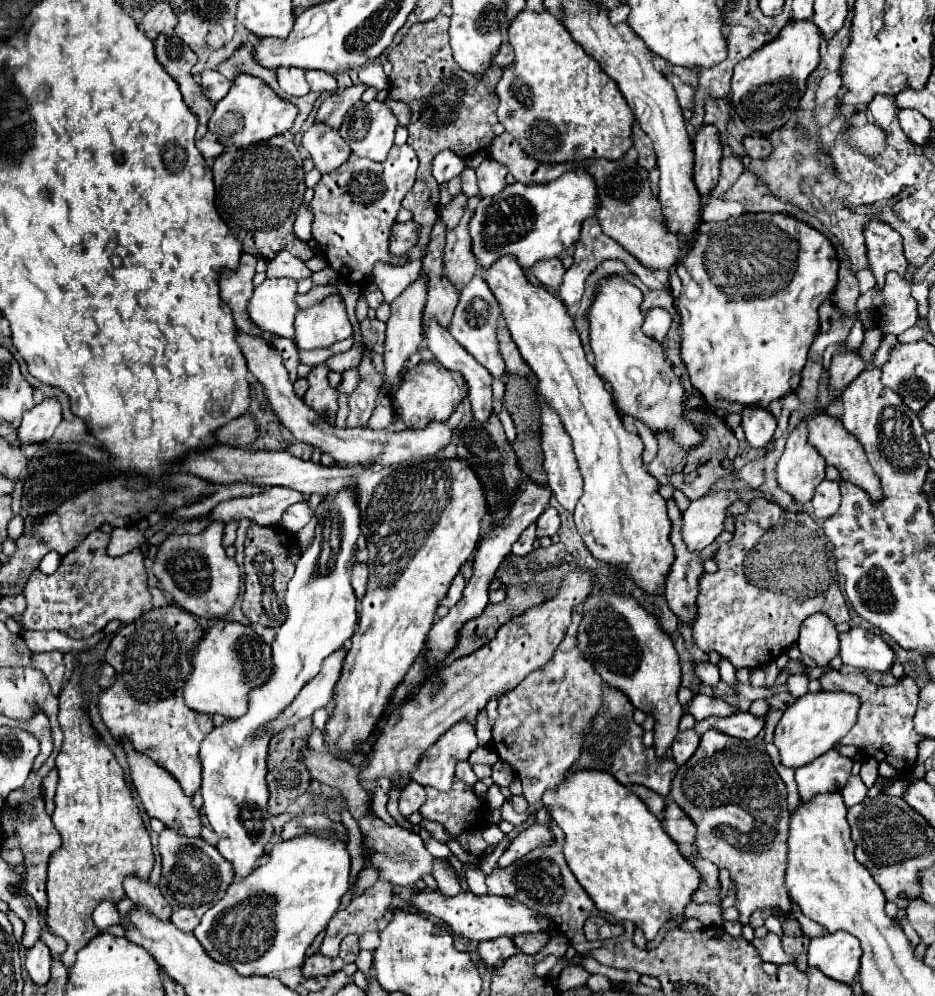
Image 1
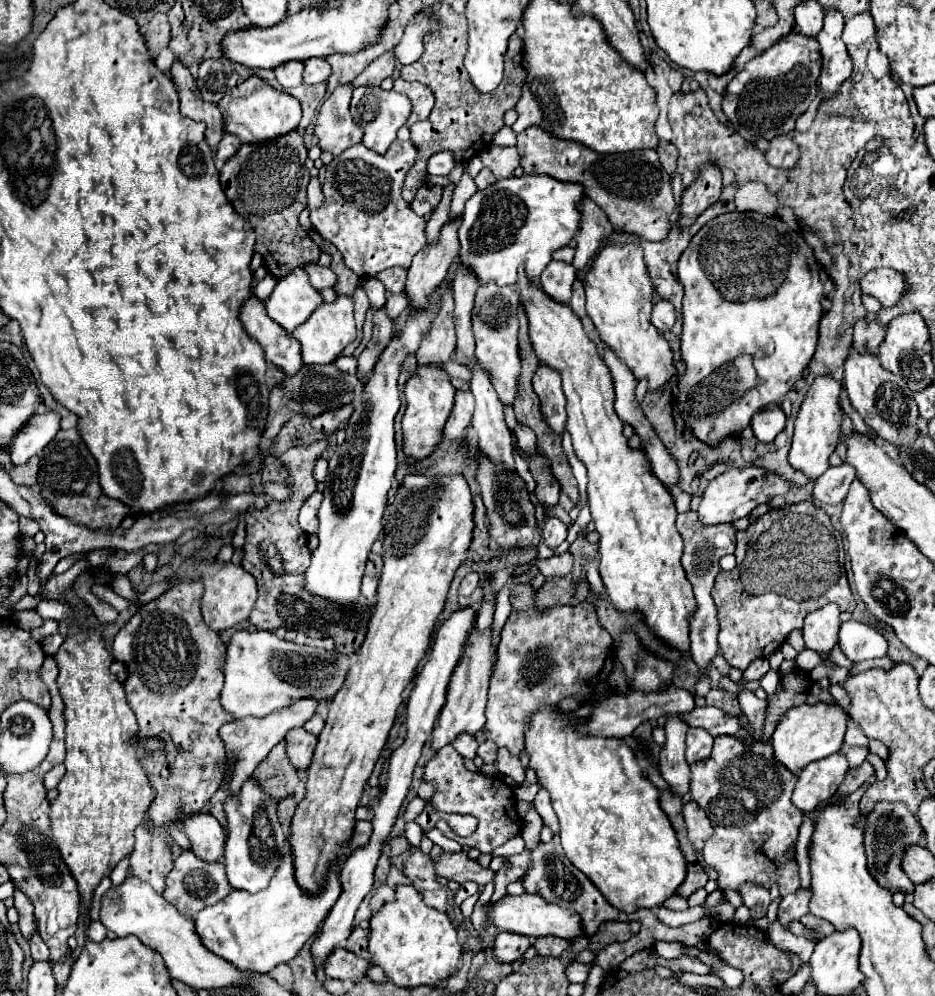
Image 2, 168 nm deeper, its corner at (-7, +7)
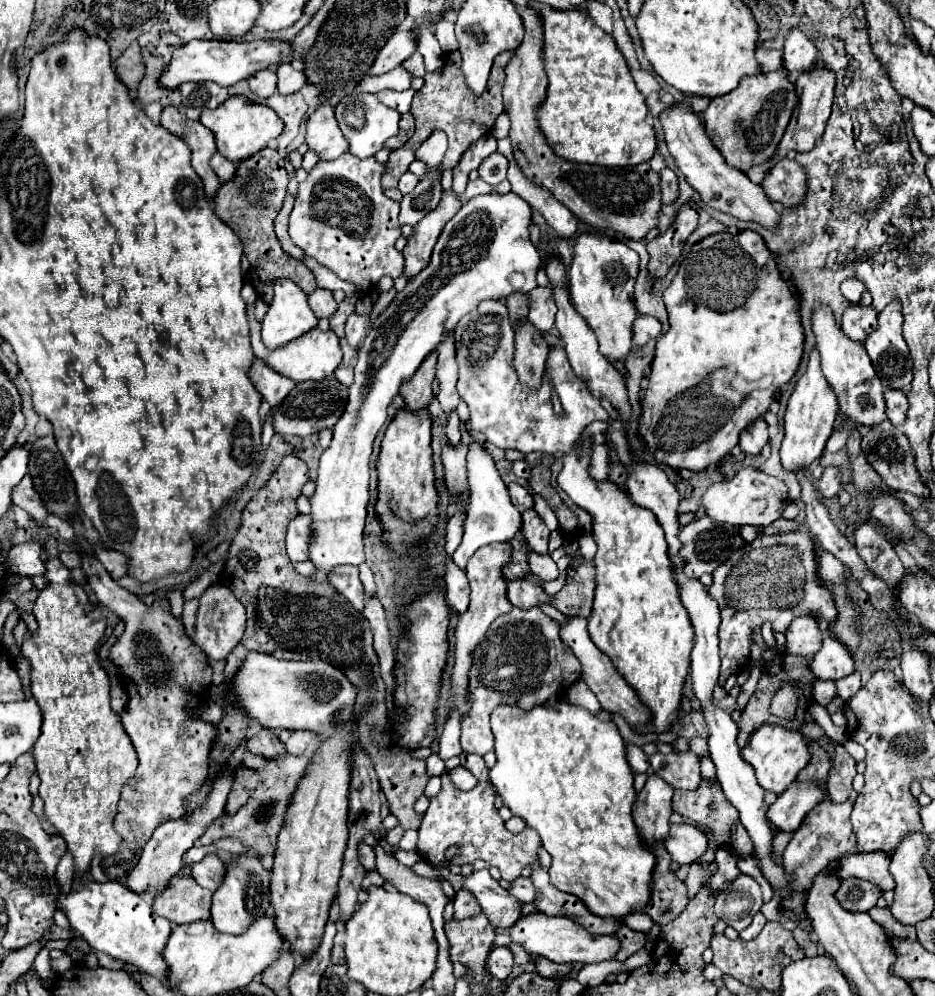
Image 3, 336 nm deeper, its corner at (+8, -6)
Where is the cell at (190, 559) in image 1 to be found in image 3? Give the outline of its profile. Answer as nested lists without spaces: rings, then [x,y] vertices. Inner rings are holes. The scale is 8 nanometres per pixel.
[[[220,583],[210,585],[204,591],[204,595],[200,597],[200,613],[196,617],[196,633],[194,633],[192,641],[202,647],[202,651],[208,655],[208,659],[224,661],[230,655],[230,651],[240,643],[244,629],[246,629],[244,605],[232,593],[228,593],[228,589],[224,589],[224,585],[220,585]]]

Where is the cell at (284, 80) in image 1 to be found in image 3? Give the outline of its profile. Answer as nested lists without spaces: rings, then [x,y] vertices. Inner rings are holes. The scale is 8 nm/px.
[[[262,69],[262,73],[254,73],[252,77],[248,77],[248,85],[252,93],[266,99],[276,93],[276,73],[272,69]]]

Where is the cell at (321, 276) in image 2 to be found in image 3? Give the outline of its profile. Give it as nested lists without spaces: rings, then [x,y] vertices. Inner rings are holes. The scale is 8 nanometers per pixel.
[[[316,289],[314,293],[308,295],[308,301],[310,301],[310,307],[316,317],[330,319],[338,309],[338,303],[334,301],[332,291],[328,291],[328,289]]]

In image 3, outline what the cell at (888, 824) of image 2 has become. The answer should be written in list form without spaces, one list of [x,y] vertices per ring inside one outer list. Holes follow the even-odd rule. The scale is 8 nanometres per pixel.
[[[852,877],[840,883],[840,889],[836,891],[834,897],[846,911],[856,913],[856,911],[870,911],[880,895],[882,891],[876,885],[868,885],[868,881]]]

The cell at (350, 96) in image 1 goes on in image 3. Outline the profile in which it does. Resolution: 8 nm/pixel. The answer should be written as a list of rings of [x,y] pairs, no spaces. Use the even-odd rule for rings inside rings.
[[[396,31],[394,37],[384,45],[374,61],[370,75],[384,75],[386,71],[402,65],[418,47],[418,37],[412,31]]]

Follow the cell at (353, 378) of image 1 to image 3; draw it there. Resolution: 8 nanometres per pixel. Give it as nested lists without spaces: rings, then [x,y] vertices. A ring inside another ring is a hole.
[[[326,377],[322,381],[304,381],[296,383],[290,395],[284,399],[284,403],[278,409],[272,409],[274,413],[274,431],[276,433],[292,433],[292,435],[312,435],[322,431],[324,427],[334,427],[340,415],[344,413],[344,405],[348,401],[348,387],[336,381],[334,377]]]

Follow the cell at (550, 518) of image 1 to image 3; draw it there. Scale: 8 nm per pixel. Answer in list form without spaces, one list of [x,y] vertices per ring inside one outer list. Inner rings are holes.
[[[530,553],[530,569],[532,573],[540,579],[540,581],[554,581],[560,573],[558,573],[558,567],[556,563],[552,561],[550,555],[536,555],[536,553]]]

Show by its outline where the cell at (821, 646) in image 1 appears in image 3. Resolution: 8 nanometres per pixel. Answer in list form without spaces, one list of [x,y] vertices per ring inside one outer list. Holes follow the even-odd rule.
[[[796,617],[792,625],[786,629],[786,651],[792,655],[814,655],[822,645],[822,633],[818,623],[810,617]]]

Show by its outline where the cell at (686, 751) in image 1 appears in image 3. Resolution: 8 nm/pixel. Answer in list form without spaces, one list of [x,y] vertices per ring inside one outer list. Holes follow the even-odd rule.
[[[694,751],[668,753],[649,756],[650,765],[658,777],[662,777],[672,789],[692,791],[700,785],[700,759]]]

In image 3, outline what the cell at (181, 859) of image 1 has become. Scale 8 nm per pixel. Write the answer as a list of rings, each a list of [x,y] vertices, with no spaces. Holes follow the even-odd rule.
[[[174,877],[172,885],[152,899],[156,915],[166,917],[174,923],[192,923],[210,919],[212,893],[200,887],[192,877]]]

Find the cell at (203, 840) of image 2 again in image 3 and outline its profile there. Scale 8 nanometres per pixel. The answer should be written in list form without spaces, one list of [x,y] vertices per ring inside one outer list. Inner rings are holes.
[[[206,855],[200,863],[192,865],[192,877],[194,881],[210,891],[216,891],[220,887],[220,881],[224,879],[226,865],[216,855]]]

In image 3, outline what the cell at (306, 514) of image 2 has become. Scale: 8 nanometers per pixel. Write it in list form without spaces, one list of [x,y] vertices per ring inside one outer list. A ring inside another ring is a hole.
[[[298,515],[288,523],[286,533],[286,549],[292,563],[296,561],[308,561],[308,533],[312,533],[312,517],[310,515]]]

